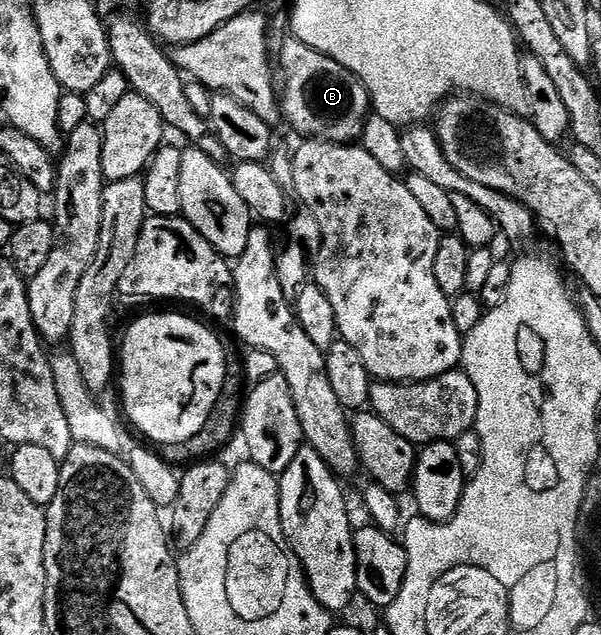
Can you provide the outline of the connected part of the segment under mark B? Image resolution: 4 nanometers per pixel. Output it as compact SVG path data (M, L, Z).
M289 38L289 43L280 51L280 63L284 66L284 115L300 137L322 139L326 143L355 144L364 138L364 124L370 118L370 100L364 82L350 69L338 65L328 55L318 53L313 47Z

